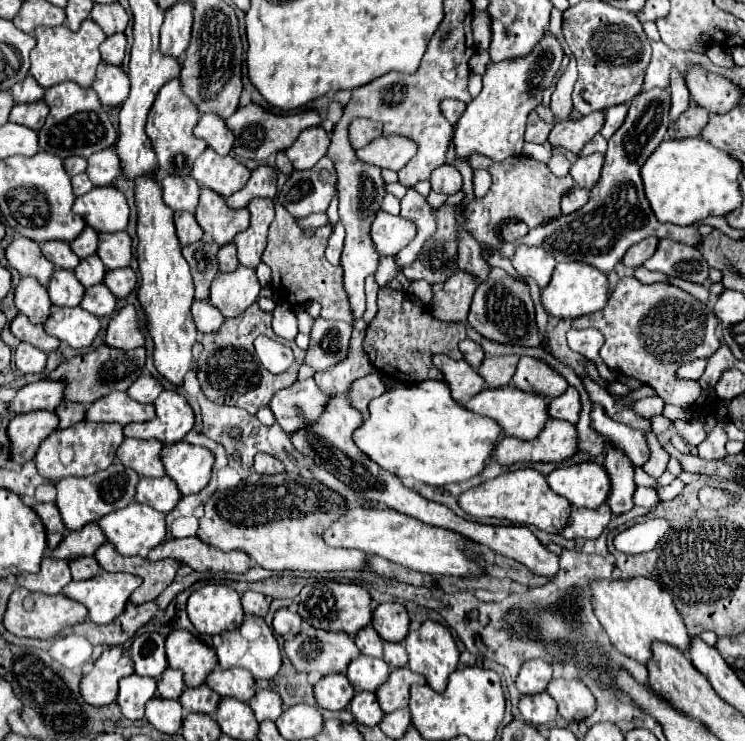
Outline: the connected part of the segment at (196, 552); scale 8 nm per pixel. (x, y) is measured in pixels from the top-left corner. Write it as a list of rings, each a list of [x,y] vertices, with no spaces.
[[[198,536],[168,540],[168,542],[160,544],[158,548],[152,548],[146,558],[148,560],[172,558],[172,560],[178,560],[178,562],[182,562],[182,564],[190,566],[192,570],[198,570],[198,572],[210,570],[210,572],[236,572],[236,574],[242,574],[250,568],[248,566],[250,558],[244,552],[240,552],[240,550],[222,552],[214,546],[208,546]]]

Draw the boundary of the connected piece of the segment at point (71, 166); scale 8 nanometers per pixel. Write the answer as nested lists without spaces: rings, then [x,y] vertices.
[[[68,156],[64,160],[64,168],[66,168],[66,172],[70,176],[82,174],[82,172],[86,172],[86,158],[82,158],[82,156]]]

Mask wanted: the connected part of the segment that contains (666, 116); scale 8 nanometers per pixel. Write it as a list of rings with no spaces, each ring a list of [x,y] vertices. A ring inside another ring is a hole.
[[[652,88],[650,92],[640,92],[638,96],[634,96],[630,108],[628,108],[628,116],[622,124],[622,128],[618,128],[618,132],[614,132],[614,136],[608,140],[608,152],[606,152],[606,160],[602,166],[602,176],[598,180],[598,184],[590,190],[590,200],[586,206],[582,206],[578,212],[568,214],[568,216],[560,216],[554,218],[546,224],[540,224],[536,228],[532,228],[524,238],[508,244],[502,242],[500,246],[500,256],[502,258],[512,258],[514,250],[518,244],[522,244],[522,240],[530,246],[538,246],[544,248],[546,252],[550,252],[554,256],[556,262],[570,260],[570,262],[584,262],[590,264],[594,268],[598,268],[604,274],[610,274],[612,268],[622,260],[624,252],[632,246],[638,244],[640,240],[648,238],[648,236],[656,236],[656,238],[670,238],[676,242],[684,242],[688,246],[698,246],[702,242],[702,234],[698,232],[698,228],[694,226],[676,226],[676,224],[662,224],[658,222],[658,218],[654,216],[654,212],[650,210],[650,204],[644,196],[644,186],[642,186],[642,178],[640,178],[640,168],[646,162],[646,158],[660,146],[660,142],[666,136],[666,130],[670,126],[670,92],[662,90],[662,88]]]

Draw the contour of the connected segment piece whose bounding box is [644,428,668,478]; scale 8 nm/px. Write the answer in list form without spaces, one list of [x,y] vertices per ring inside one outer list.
[[[648,428],[648,432],[646,432],[644,436],[646,436],[648,444],[652,446],[652,454],[650,454],[650,460],[648,460],[648,464],[644,466],[644,470],[646,470],[652,478],[660,478],[660,476],[662,476],[662,472],[666,470],[668,454],[662,450],[660,442],[656,440],[656,434],[652,434],[652,430],[650,430],[650,428]]]

